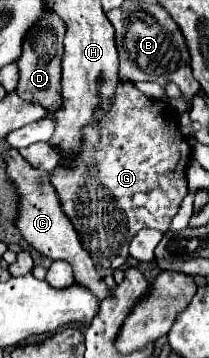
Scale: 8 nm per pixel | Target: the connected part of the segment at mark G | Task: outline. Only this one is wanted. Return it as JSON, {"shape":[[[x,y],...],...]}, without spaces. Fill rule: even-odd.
{"shape":[[[119,82],[111,98],[111,106],[105,112],[95,108],[95,120],[83,128],[83,140],[79,156],[69,164],[55,166],[51,172],[51,184],[55,186],[63,212],[75,226],[83,248],[89,252],[99,268],[117,270],[125,264],[129,256],[131,238],[143,228],[155,228],[161,232],[169,230],[173,216],[189,192],[187,184],[187,164],[191,160],[191,146],[179,132],[179,120],[175,110],[163,102],[141,94],[131,82]]]}

